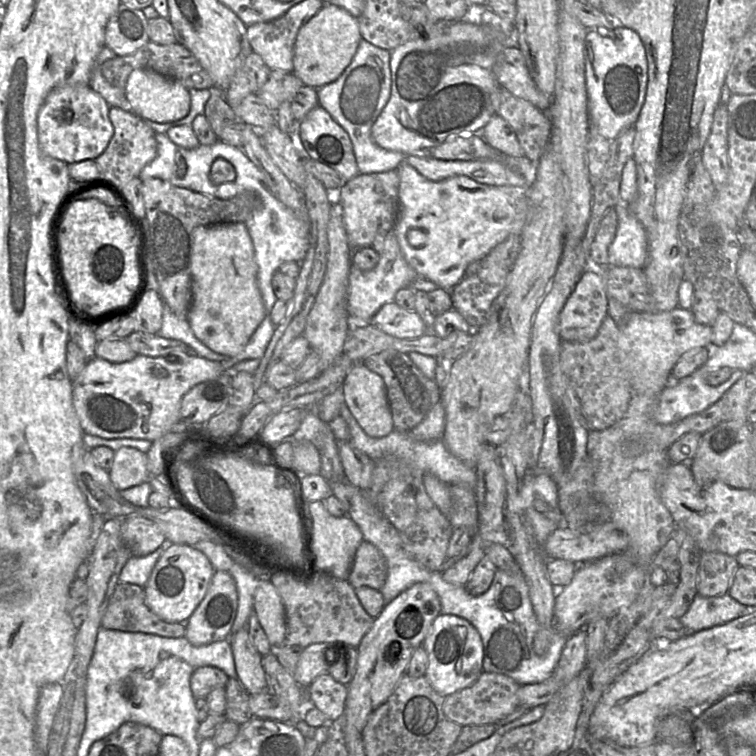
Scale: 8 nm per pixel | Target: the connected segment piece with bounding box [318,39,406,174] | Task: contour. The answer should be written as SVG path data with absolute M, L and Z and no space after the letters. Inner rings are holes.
M361 39L350 64L333 82L318 88L318 102L348 133L353 144L359 173L371 174L399 168L406 155L386 150L372 139L371 129L386 106L392 89L391 51Z

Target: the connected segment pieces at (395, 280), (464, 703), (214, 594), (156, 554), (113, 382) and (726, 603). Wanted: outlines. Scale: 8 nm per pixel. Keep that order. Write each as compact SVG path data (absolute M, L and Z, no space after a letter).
M392 232L386 234L384 249L379 255L377 265L371 270L363 271L353 265L350 268L347 294L349 329L369 325L371 318L383 305L394 302L395 294L402 288L410 287L426 293L439 288L432 281L419 277L418 273L408 264L401 252L397 238Z
M482 672L470 686L445 697L443 713L461 727L468 725L493 725L520 706L517 691L520 685L513 679L497 673Z
M215 570L206 595L185 622L185 638L195 646L228 639L236 617L238 595L232 576Z
M166 539L159 548L148 555L131 556L120 572L119 582L136 584L144 588L158 559L172 544L177 543Z
M137 355L123 363L94 357L72 381L73 406L84 433L105 439L154 441L169 432L178 421L182 397L190 389L226 372L220 362L201 356L171 362L164 357Z
M728 594L715 597L696 595L688 611L679 618L688 632L723 625L748 614L753 608L737 602Z

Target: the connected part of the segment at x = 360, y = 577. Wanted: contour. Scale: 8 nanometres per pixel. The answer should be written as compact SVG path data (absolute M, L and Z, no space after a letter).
M363 540L359 545L347 582L354 588L369 587L380 591L387 577L387 562L380 550Z

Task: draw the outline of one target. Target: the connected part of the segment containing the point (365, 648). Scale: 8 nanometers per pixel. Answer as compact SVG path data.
M426 582L415 583L385 604L356 648L356 671L347 685L344 712L340 719L342 741L344 725L351 725L362 733L369 715L394 692L406 673L413 652L422 646L433 621L440 613L439 597Z

